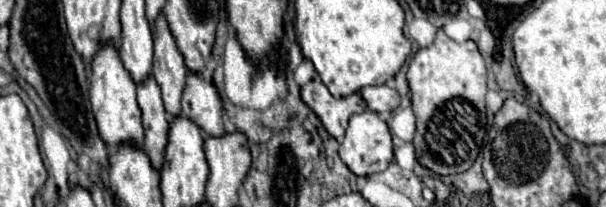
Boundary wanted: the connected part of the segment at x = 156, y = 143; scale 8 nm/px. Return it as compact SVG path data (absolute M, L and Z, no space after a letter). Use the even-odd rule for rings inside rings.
M152 76L138 86L138 106L142 110L142 124L146 134L144 152L148 154L152 166L160 170L164 164L164 148L168 144L170 122L166 118L160 88L156 86L156 80Z

